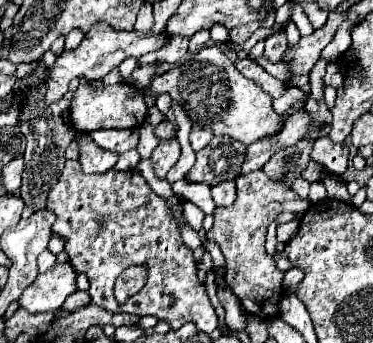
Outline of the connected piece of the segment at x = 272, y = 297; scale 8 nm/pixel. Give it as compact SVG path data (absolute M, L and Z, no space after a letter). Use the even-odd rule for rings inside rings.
M262 170L250 172L250 176L240 176L236 180L236 190L238 190L238 198L232 206L214 210L214 226L208 230L206 238L220 246L226 258L224 280L238 296L244 310L260 318L272 318L278 314L278 300L282 296L284 272L276 268L274 258L268 256L264 250L266 228L284 210L294 210L300 214L306 212L310 200L300 200L292 188L272 182Z

